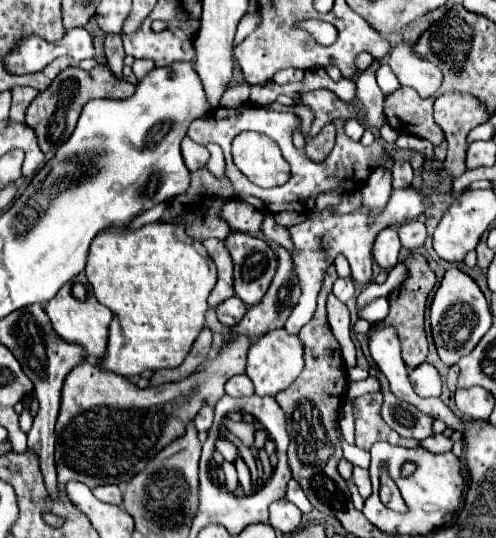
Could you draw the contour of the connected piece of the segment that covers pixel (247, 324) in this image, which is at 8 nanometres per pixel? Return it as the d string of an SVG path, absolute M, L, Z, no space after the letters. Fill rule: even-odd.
M275 245L275 251L277 251L277 271L275 271L275 277L271 281L269 291L265 293L265 297L257 305L253 305L245 313L245 317L235 327L237 333L249 335L251 341L255 341L257 337L261 337L261 335L265 335L265 333L269 333L273 329L283 327L285 321L287 321L287 317L295 309L295 303L299 301L299 295L301 295L301 291L299 291L299 279L295 279L295 269L291 267L291 253L285 247L281 247L281 245Z

